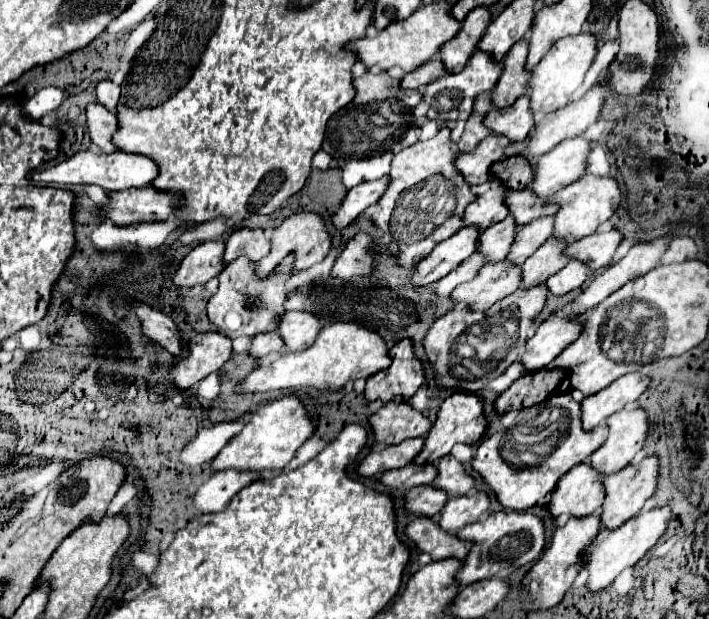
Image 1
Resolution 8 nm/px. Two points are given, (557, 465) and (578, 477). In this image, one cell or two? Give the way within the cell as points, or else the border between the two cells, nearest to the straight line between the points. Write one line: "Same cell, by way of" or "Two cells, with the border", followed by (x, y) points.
Two cells, with the border (546, 505), (550, 500), (550, 493), (553, 493), (555, 486), (557, 486), (557, 482), (569, 470), (588, 461)

